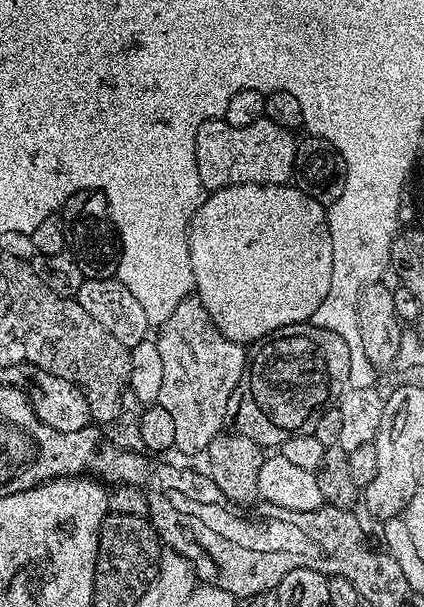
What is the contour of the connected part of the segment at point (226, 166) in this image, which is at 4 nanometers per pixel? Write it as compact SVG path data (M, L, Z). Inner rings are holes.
M223 117L202 121L202 125L198 125L198 133L194 137L194 153L205 192L220 191L223 187L239 183L265 183L266 185L288 183L293 178L292 166L296 160L298 142L297 136L292 135L295 134L289 128L267 117L254 121L254 125L245 127L230 125Z

